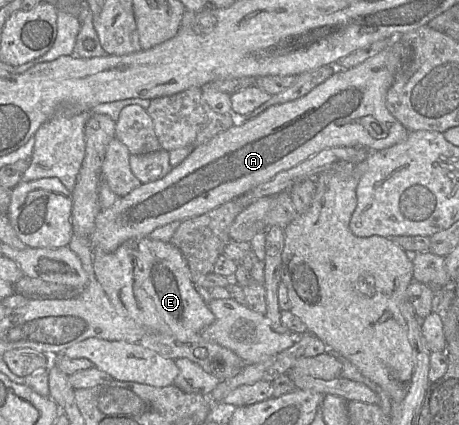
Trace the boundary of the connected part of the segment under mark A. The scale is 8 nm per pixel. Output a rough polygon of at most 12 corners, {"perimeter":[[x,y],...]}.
{"perimeter":[[389,47],[233,125],[97,215],[113,252],[334,147],[382,150]]}

